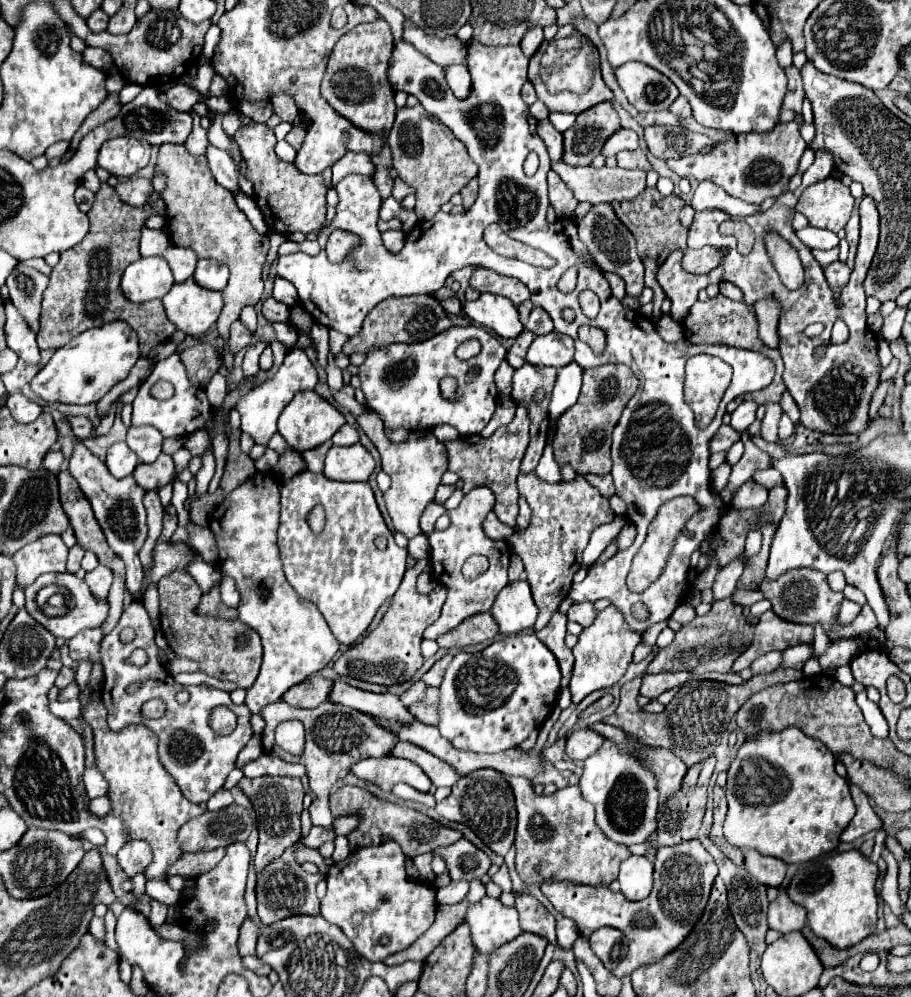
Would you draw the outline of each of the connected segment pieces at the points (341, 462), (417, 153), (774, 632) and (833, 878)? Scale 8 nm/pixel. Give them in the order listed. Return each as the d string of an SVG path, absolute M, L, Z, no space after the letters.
M357 442L353 446L333 446L327 452L325 476L339 482L367 482L375 468L373 456Z
M421 104L397 110L397 118L391 128L391 152L393 152L393 168L399 172L399 178L409 186L413 186L417 192L415 196L419 196L419 202L415 206L419 220L431 220L439 212L439 208L451 200L453 194L457 194L473 176L477 176L477 164L471 160L465 144L459 138L455 138L455 134L441 120L427 114Z
M767 610L755 624L755 638L751 646L735 660L731 672L739 674L741 670L749 668L751 662L761 654L767 654L771 650L785 650L795 644L813 644L813 628L779 620L773 610Z
M849 850L833 856L823 856L817 860L811 860L797 868L797 872L791 876L789 884L785 886L787 896L793 902L799 902L807 910L809 928L823 940L827 940L835 948L851 948L859 944L863 938L873 934L877 924L877 896L875 896L875 880L877 880L877 864L873 864L869 858L865 858L859 850Z

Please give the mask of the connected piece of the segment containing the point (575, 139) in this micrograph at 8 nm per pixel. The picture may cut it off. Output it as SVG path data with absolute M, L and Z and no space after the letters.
M601 102L577 116L577 122L563 132L563 162L571 166L589 166L601 152L603 142L617 130L619 116L611 102Z

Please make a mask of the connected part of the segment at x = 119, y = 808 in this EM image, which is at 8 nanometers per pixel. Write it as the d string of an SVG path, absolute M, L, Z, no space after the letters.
M95 694L89 702L89 706L83 710L83 720L91 724L95 734L95 758L97 768L103 772L103 776L109 782L109 798L113 804L111 814L121 818L131 832L131 840L143 838L153 848L153 862L147 866L145 874L147 880L167 880L165 872L179 856L183 854L177 842L179 828L189 822L195 816L201 816L203 810L189 802L179 786L175 784L173 776L163 768L159 756L157 756L157 736L147 726L127 726L121 732L113 732L107 726L105 718L105 706L101 702L101 696Z

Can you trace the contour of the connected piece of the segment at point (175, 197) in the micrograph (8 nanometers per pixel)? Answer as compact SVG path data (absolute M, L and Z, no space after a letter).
M163 144L159 150L157 172L167 174L167 188L161 194L167 204L167 224L169 224L169 238L175 246L191 248L197 252L199 258L215 258L229 266L231 280L229 286L223 290L225 306L217 320L217 330L223 342L223 362L231 372L235 368L233 354L229 350L229 326L239 318L243 306L257 304L263 296L263 280L261 270L269 252L269 236L257 234L247 216L235 204L231 192L221 188L207 168L205 156L193 156L185 150L183 144Z

